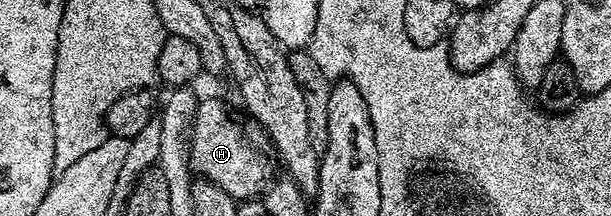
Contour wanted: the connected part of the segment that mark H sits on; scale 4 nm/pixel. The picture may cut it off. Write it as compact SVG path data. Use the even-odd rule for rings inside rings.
M207 98L198 103L195 120L191 123L187 158L191 169L198 177L208 178L221 192L229 192L237 200L251 200L255 194L272 181L273 175L267 167L267 158L251 147L241 127L219 98Z

